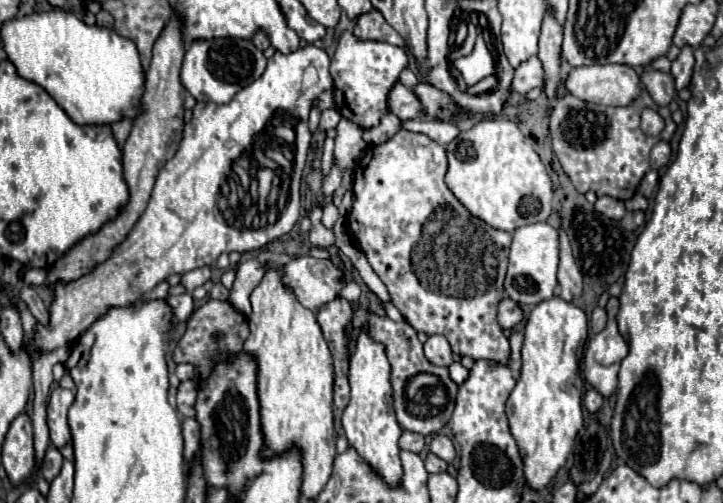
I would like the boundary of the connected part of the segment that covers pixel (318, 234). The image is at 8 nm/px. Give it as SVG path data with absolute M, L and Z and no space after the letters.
M314 208L310 214L310 220L312 220L310 244L316 248L330 248L336 244L336 236L334 236L334 232L330 232L328 228L322 226L320 218L322 218L322 208Z

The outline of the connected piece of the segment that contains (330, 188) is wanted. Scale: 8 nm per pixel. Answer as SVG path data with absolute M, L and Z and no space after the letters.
M332 164L330 172L322 176L322 192L324 192L324 196L334 194L334 190L340 186L340 178L342 178L342 170L336 168L336 164Z

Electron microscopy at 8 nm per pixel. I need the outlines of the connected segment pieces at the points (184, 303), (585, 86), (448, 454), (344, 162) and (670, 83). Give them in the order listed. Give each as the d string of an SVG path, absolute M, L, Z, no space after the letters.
M178 294L178 296L168 296L166 298L168 306L172 308L172 314L174 314L174 324L180 324L184 320L190 318L192 310L194 310L194 304L192 304L192 296L190 294Z
M592 64L572 68L566 82L566 92L594 104L626 106L640 90L638 74L624 64Z
M436 434L436 436L432 438L432 442L430 442L430 452L434 452L436 456L440 456L440 458L446 460L446 462L452 462L454 456L456 456L456 450L454 450L452 440L450 440L448 436L444 436L444 434Z
M346 118L340 120L336 126L336 146L334 146L334 160L336 164L344 168L354 168L358 164L358 158L366 152L366 142L362 140L362 128Z
M646 66L640 70L640 82L654 98L654 102L658 102L658 106L668 106L676 96L674 76L670 72L660 72L652 66Z

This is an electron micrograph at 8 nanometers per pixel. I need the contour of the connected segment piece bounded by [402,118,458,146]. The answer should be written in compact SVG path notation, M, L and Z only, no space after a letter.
M406 120L402 122L402 128L410 130L410 132L422 132L426 136L430 136L434 142L446 146L450 144L456 136L458 136L458 126L456 124L444 124L444 122L430 122L430 120Z

